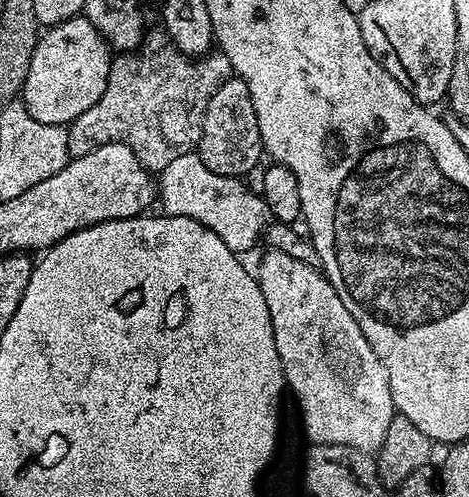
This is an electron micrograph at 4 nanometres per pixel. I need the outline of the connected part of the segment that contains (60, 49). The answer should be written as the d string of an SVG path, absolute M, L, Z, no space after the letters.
M84 17L69 18L57 26L48 27L38 37L31 64L27 68L23 101L27 112L39 124L68 127L107 88L111 47L105 37Z

